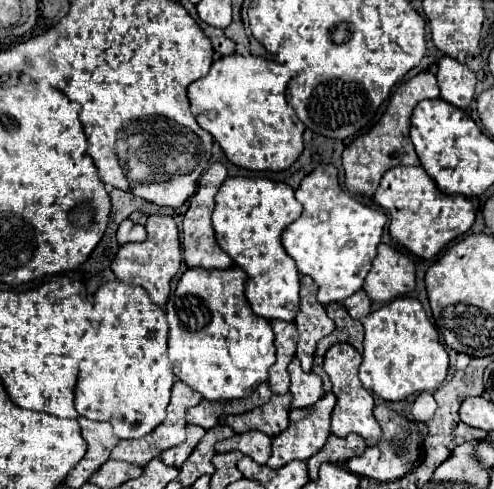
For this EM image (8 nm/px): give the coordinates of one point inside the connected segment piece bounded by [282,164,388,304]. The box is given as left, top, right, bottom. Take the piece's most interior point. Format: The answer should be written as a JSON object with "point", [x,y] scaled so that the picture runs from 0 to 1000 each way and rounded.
{"point":[676,495]}

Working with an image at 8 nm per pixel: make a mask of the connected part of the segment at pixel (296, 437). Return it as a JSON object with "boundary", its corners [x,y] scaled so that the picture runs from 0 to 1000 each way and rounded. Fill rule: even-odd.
{"boundary":[[[664,802],[664,806],[656,806],[656,814],[648,814],[628,834],[591,838],[587,843],[587,871],[551,896],[551,933],[543,941],[543,953],[567,957],[591,941],[619,945],[632,928],[640,928],[660,908],[660,900],[668,892],[668,847],[676,838],[676,826],[680,826],[680,810],[672,802]]]}

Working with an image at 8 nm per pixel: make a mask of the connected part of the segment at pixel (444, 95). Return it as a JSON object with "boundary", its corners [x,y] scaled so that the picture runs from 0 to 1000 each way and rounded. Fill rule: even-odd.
{"boundary":[[[899,115],[887,131],[883,155],[891,176],[891,200],[943,225],[960,200],[960,180],[964,180],[960,147],[943,131],[931,131],[927,123]]]}

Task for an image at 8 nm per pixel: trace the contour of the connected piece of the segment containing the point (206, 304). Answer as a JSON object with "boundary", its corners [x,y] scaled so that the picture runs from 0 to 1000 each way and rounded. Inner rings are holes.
{"boundary":[[[482,544],[457,552],[377,552],[360,577],[360,589],[336,622],[336,650],[344,663],[340,687],[340,732],[348,740],[352,769],[405,802],[425,822],[498,814],[518,789],[543,777],[543,757],[559,736],[555,679],[543,654],[518,646],[494,605],[498,560]]]}

